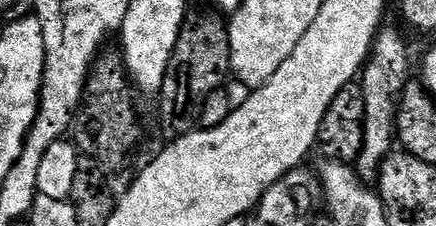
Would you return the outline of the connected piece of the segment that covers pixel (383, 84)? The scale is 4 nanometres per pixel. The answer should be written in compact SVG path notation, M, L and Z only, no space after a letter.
M387 27L377 31L368 62L362 68L366 121L362 149L354 161L354 170L361 181L369 185L377 182L384 159L394 150L394 144L397 142L396 109L400 105L400 94L410 81L411 75L408 74L412 71L412 59L408 56L408 43L404 40L403 33L396 27Z

